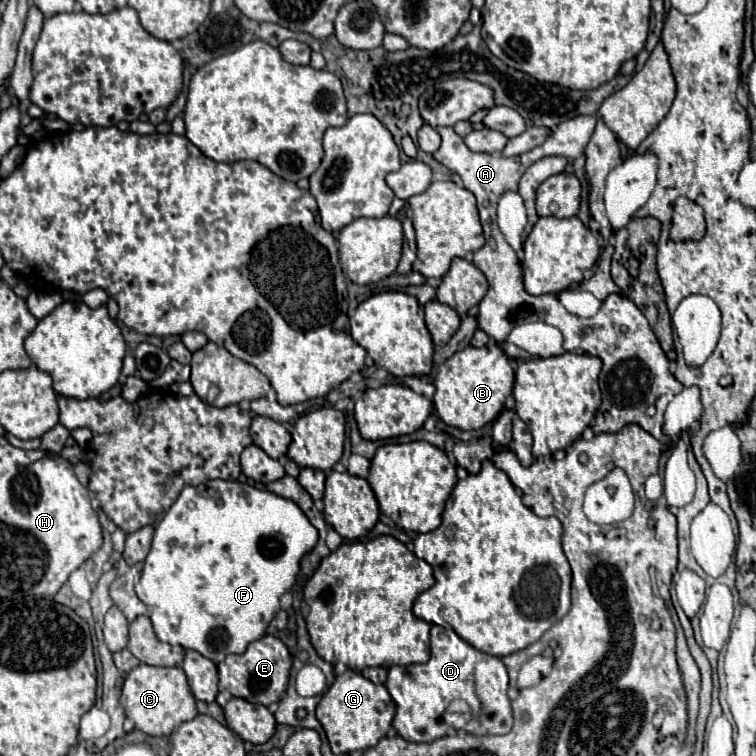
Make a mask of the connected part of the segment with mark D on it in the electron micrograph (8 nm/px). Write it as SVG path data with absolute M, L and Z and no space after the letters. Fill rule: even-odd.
M433 624L429 662L391 666L385 686L395 700L393 728L407 742L433 742L445 736L451 728L463 728L477 736L489 736L507 734L513 726L511 700L507 696L509 676L505 664L497 656L473 648L451 628ZM457 698L469 704L469 712L447 710Z

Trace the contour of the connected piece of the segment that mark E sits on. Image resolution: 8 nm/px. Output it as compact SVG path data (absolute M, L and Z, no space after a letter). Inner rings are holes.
M263 636L247 646L243 654L229 654L225 660L217 665L219 690L229 690L233 696L245 698L255 704L269 706L271 702L279 702L283 696L289 670L291 670L291 654L287 646L275 636Z

